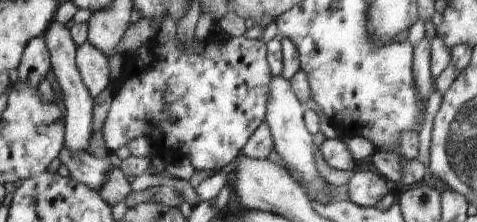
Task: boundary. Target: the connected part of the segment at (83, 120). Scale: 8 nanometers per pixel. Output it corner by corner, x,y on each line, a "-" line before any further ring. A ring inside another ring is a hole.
53,20
42,38
45,39
50,54
53,56
54,74
65,98
63,100
66,108
66,114
63,115
65,120
65,147
73,151
86,151
88,141
93,134
92,110
94,110
94,98
82,83
82,78
76,68
75,58
78,47
72,40
71,30
56,20

